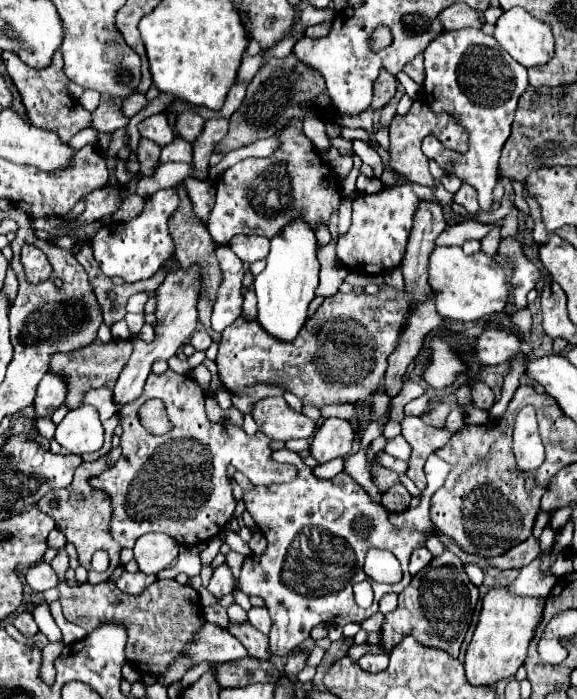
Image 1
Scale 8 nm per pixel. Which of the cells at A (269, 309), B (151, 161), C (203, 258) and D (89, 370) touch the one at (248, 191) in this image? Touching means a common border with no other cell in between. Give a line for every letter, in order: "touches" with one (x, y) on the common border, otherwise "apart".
A: touches (291, 221)
B: apart
C: touches (209, 233)
D: apart

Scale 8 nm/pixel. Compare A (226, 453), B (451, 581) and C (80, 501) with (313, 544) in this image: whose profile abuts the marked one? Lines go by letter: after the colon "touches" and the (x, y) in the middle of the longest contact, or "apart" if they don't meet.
A: touches (282, 482)
B: touches (406, 586)
C: apart

